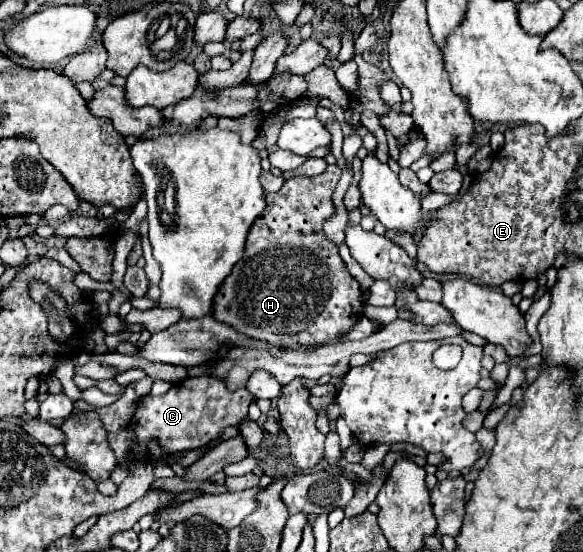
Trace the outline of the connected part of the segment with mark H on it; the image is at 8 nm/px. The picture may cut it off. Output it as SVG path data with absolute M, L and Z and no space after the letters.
M328 165L328 169L316 177L286 179L280 191L264 195L266 207L250 227L244 255L214 297L214 319L258 339L270 337L272 341L272 337L290 337L288 343L320 345L334 341L334 337L342 337L342 333L346 333L346 329L364 315L364 293L360 283L346 271L346 265L338 255L338 247L326 239L322 231L324 221L334 215L332 193L340 175L342 171L336 165Z

